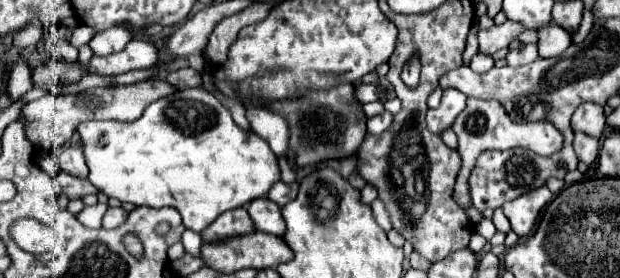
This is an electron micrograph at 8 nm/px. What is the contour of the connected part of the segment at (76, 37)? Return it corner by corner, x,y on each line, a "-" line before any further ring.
79,24
79,26
73,30
73,34
71,34
71,44
79,48
79,46
87,44
87,42
93,38
93,34
95,34
95,30
91,30
91,26

